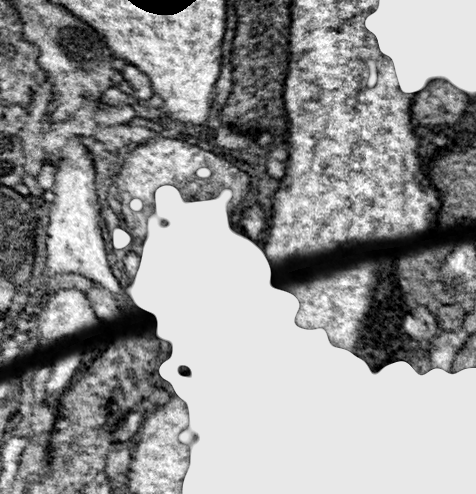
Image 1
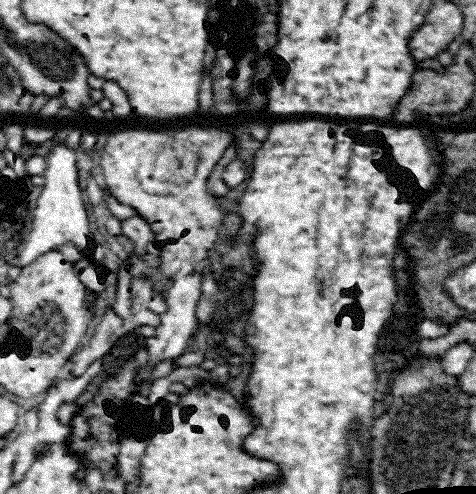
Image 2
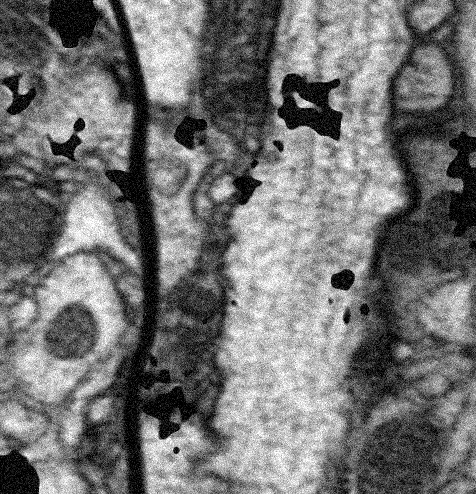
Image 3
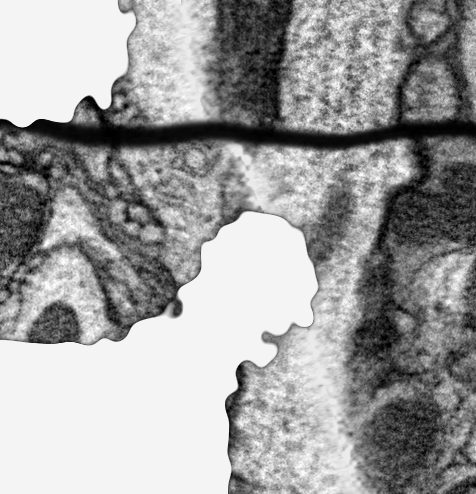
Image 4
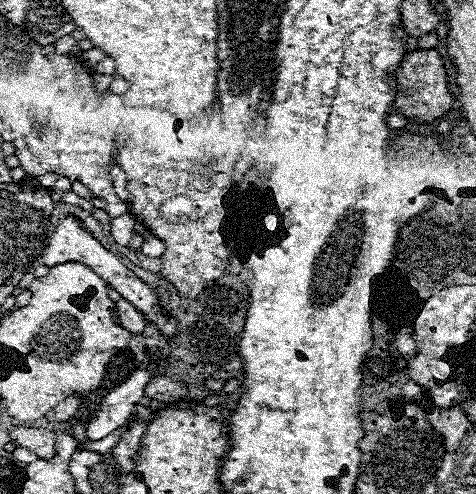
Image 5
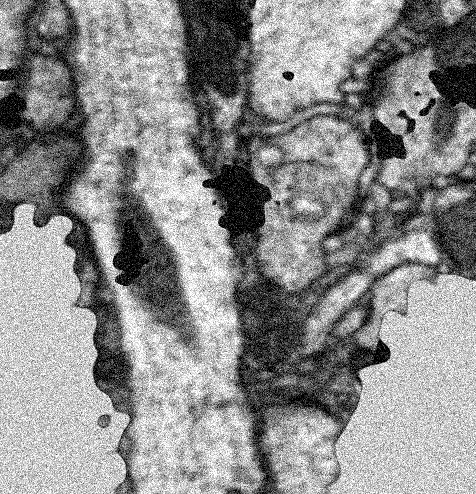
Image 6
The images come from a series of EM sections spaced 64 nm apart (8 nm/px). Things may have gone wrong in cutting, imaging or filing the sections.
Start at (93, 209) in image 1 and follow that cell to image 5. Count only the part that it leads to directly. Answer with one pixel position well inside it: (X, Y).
(71, 243)

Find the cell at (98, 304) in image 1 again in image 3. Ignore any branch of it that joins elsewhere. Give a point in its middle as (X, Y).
(132, 289)

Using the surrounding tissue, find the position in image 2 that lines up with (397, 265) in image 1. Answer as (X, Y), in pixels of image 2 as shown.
(417, 278)

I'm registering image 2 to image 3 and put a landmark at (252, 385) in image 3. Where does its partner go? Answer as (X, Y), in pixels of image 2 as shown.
(280, 365)

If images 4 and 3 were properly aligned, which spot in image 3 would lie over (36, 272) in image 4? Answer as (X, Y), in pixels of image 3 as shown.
(51, 277)

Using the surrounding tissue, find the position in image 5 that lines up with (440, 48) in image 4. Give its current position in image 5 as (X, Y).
(435, 37)

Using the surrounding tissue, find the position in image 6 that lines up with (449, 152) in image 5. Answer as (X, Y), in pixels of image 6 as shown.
(16, 151)

